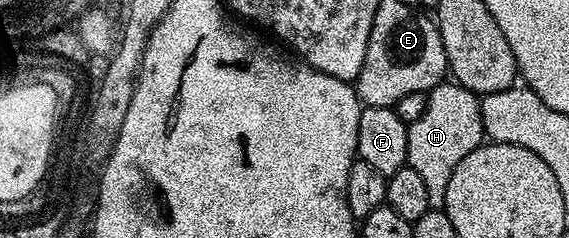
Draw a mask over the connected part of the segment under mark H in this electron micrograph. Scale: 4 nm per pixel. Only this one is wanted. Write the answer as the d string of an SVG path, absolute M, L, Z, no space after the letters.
M442 81L427 93L427 109L415 122L408 124L408 161L407 165L415 169L415 173L426 184L428 205L430 210L442 210L446 201L447 184L451 181L451 174L456 165L467 157L484 142L485 134L482 129L482 115L480 98L473 91L456 81Z

